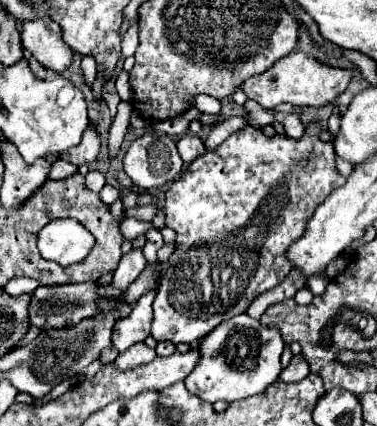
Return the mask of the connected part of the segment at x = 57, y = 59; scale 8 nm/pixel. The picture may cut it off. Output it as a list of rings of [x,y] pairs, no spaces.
[[[50,17],[22,21],[22,45],[52,71],[64,71],[72,61],[72,49],[64,45],[60,27]]]

